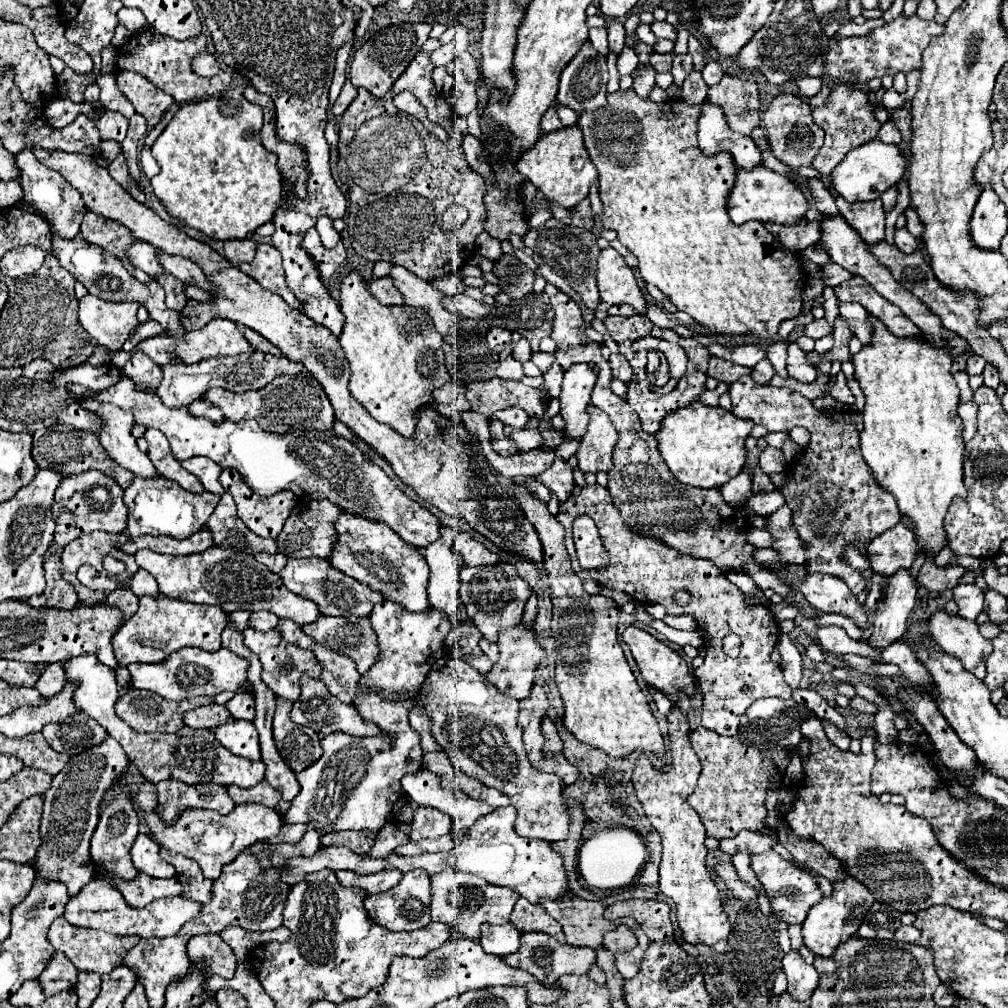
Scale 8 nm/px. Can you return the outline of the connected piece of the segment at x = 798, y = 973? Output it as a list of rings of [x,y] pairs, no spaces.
[[[791,950],[785,958],[783,958],[783,970],[787,974],[787,992],[799,1000],[799,1002],[807,1002],[811,998],[811,994],[815,992],[815,988],[819,986],[819,974],[813,966],[805,964],[803,958],[799,956],[799,952]]]

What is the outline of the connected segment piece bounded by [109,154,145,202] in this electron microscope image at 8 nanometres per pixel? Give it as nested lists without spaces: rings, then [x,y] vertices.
[[[119,154],[119,156],[111,162],[109,174],[111,174],[111,178],[115,178],[135,200],[139,200],[139,202],[145,200],[145,194],[141,192],[141,188],[137,188],[137,184],[133,182],[133,178],[131,178],[129,172],[127,172],[127,164],[125,164],[125,156],[123,156],[123,154]]]

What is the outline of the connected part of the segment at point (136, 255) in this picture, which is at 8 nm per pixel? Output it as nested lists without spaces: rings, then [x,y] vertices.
[[[135,240],[135,244],[129,248],[129,260],[133,266],[141,268],[143,272],[147,272],[151,278],[161,276],[165,270],[161,268],[161,264],[157,262],[157,252],[151,244]]]

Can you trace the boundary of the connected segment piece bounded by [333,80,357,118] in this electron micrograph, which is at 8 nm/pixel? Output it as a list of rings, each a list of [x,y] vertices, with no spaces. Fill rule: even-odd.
[[[347,80],[347,82],[343,84],[343,90],[341,90],[341,94],[339,94],[335,106],[333,106],[333,112],[335,112],[337,118],[347,110],[347,106],[355,100],[355,96],[357,96],[357,88]]]

